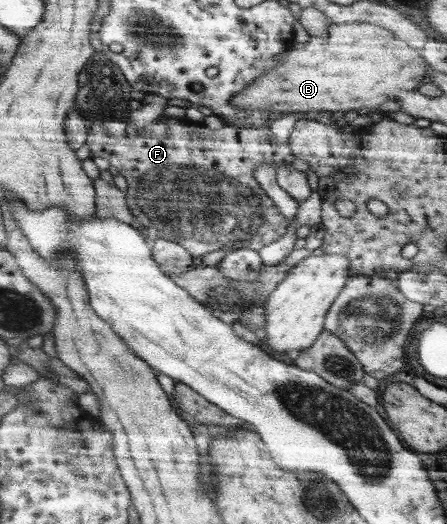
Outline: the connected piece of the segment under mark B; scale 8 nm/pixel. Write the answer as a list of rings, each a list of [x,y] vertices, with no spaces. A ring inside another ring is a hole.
[[[344,22],[334,24],[328,28],[328,36],[325,38],[311,37],[305,44],[294,45],[288,50],[286,60],[279,67],[272,68],[270,72],[265,72],[246,92],[236,94],[236,100],[231,100],[231,104],[236,108],[244,110],[264,110],[271,112],[310,112],[310,111],[330,111],[332,113],[342,110],[358,111],[363,106],[376,108],[382,102],[396,100],[400,98],[401,92],[414,91],[420,86],[420,81],[427,75],[427,62],[423,56],[415,49],[408,50],[408,46],[400,40],[396,40],[390,32],[386,32],[380,26],[374,24],[360,24],[360,22]],[[394,48],[406,48],[406,52],[400,56],[394,54]]]

